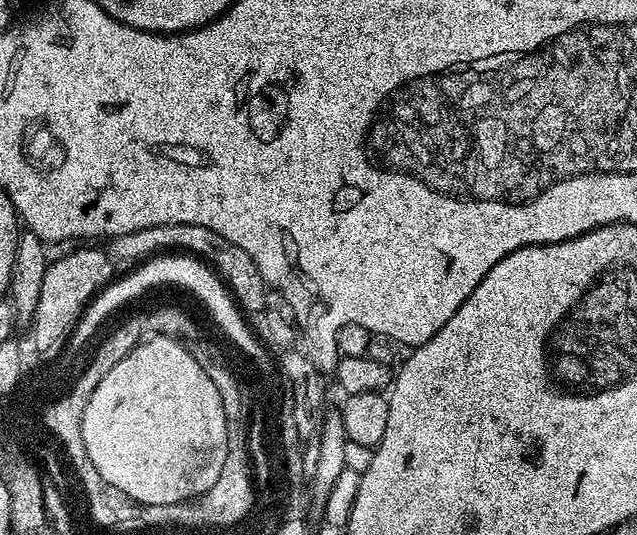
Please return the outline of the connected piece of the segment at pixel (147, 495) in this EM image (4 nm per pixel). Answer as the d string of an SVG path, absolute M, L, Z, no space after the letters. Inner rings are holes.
M149 336L137 343L132 351L125 358L116 362L92 390L88 391L85 408L80 411L83 444L86 446L86 454L91 464L98 469L99 475L108 484L113 484L119 492L126 494L133 501L147 505L173 504L179 501L187 501L189 498L196 498L198 495L207 492L216 480L220 472L222 460L224 460L224 434L225 417L223 416L223 402L219 400L219 388L211 384L211 376L199 368L196 357L188 354L181 346L182 343L173 336Z

